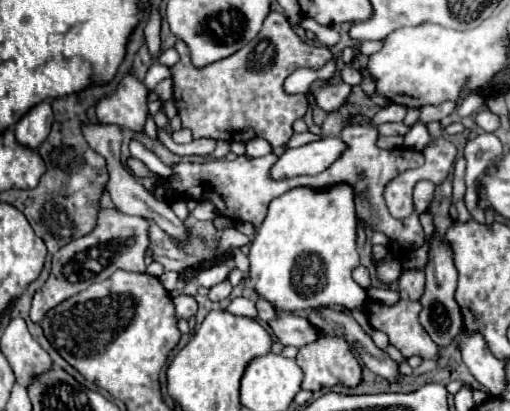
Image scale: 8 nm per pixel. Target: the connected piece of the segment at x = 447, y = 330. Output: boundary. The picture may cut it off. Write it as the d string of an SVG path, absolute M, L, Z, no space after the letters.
M435 240L431 244L431 252L429 252L429 262L425 266L425 276L427 276L427 284L425 284L425 292L421 296L421 314L419 314L419 322L425 328L425 332L433 338L433 342L437 346L449 346L457 334L463 330L463 322L461 322L461 312L459 306L455 302L455 288L457 288L457 270L453 266L453 252L449 248L449 244L445 244L443 240Z

